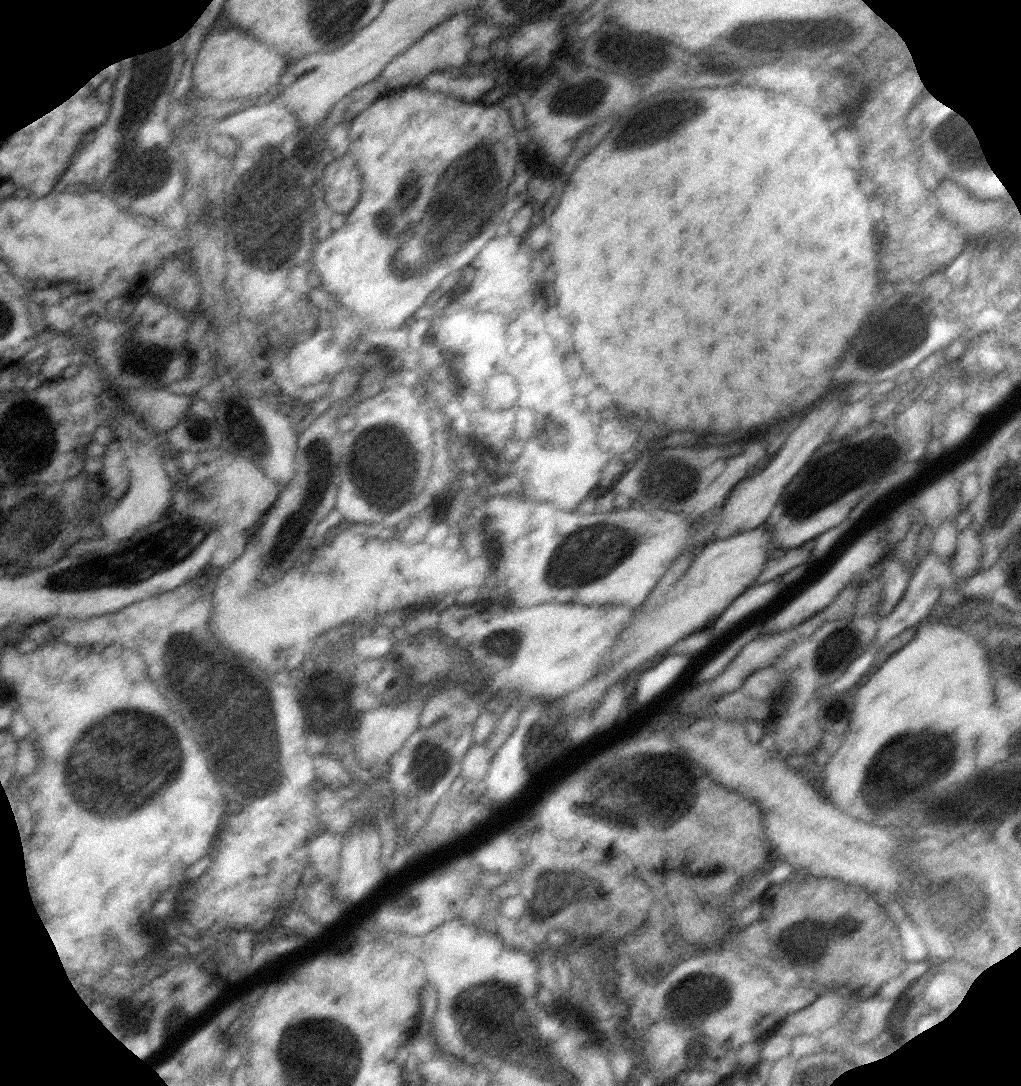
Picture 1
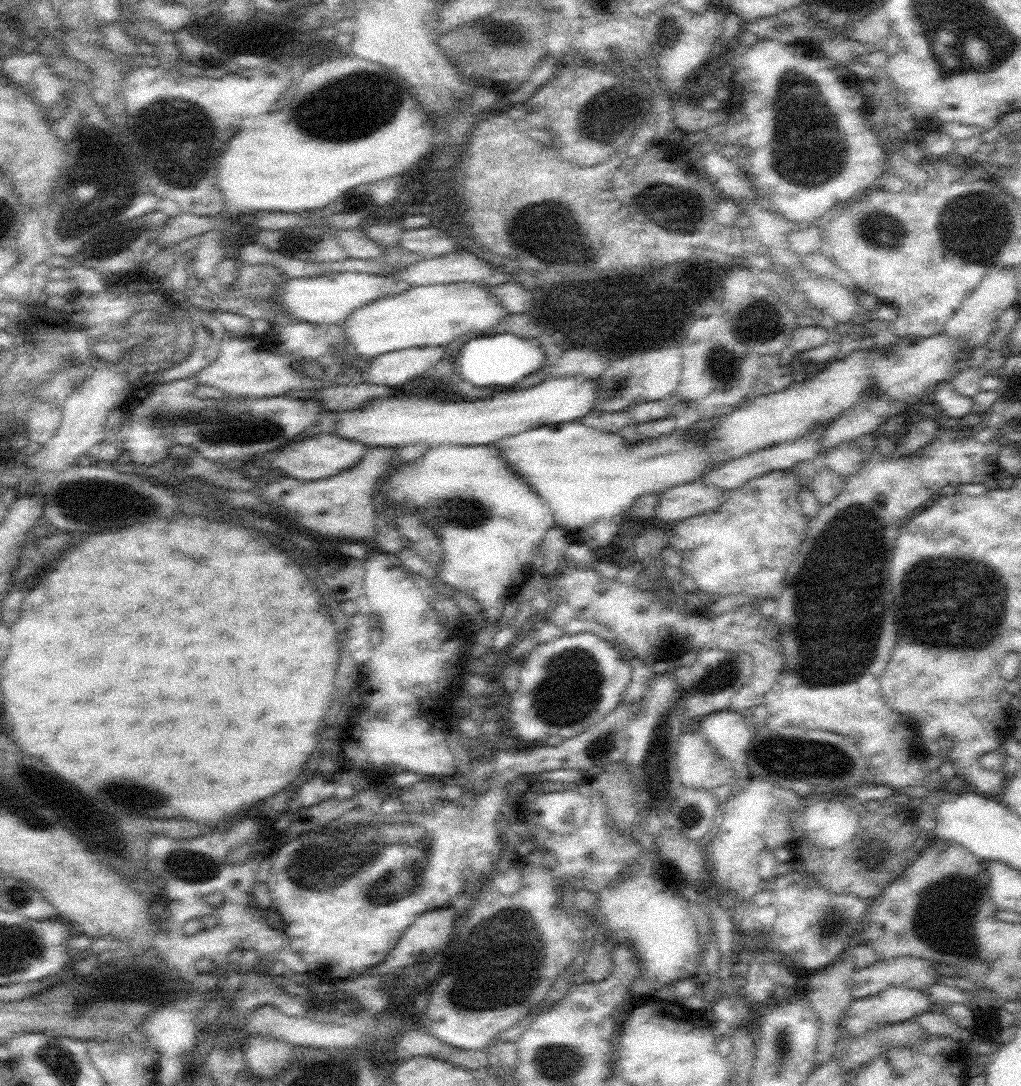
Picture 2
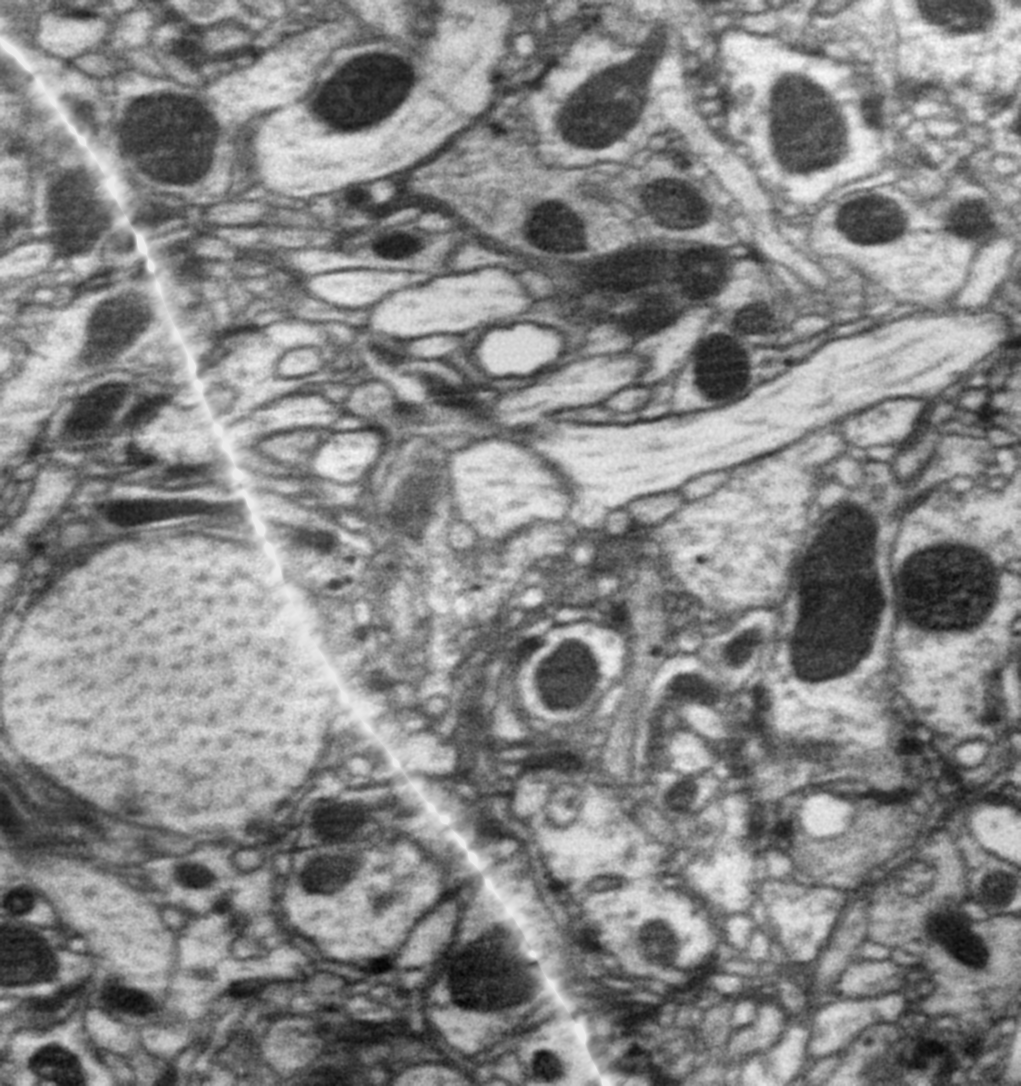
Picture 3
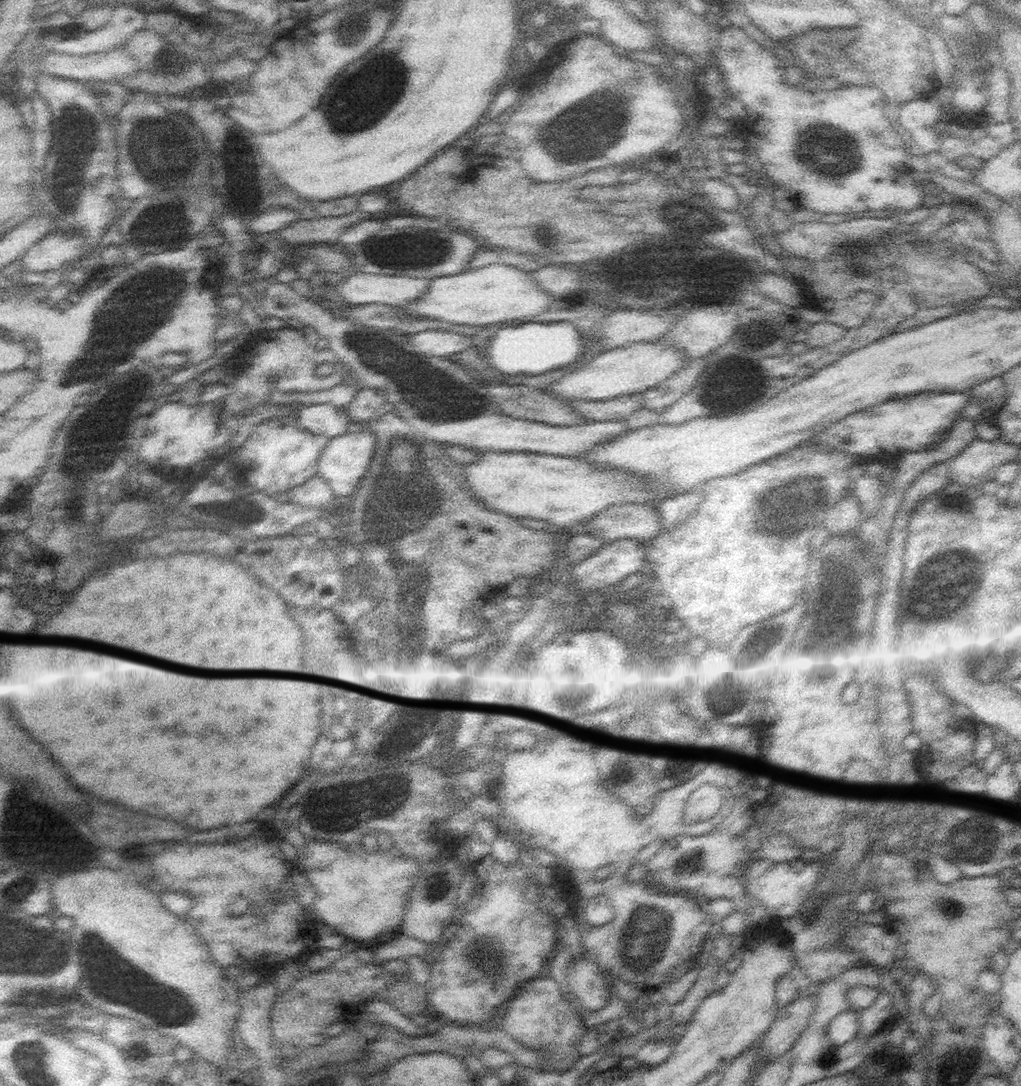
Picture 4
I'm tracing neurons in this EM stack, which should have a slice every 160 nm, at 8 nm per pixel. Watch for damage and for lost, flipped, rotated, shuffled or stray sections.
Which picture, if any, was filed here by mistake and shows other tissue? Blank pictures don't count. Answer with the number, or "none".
none

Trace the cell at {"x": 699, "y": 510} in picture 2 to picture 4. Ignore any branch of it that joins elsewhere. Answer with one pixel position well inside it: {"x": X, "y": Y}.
{"x": 633, "y": 522}

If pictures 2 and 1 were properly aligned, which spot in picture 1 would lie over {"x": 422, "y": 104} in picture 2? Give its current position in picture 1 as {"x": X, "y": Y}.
{"x": 839, "y": 830}

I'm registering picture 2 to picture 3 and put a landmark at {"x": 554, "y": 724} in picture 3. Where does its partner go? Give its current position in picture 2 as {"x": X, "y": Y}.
{"x": 558, "y": 731}

